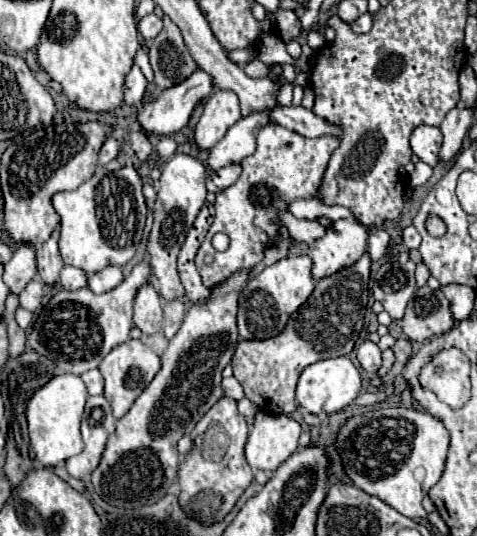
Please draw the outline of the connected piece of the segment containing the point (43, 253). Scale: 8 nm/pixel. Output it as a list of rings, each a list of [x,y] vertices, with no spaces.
[[[53,231],[49,241],[37,245],[37,251],[35,251],[35,255],[37,255],[37,273],[39,273],[39,277],[45,285],[53,285],[59,277],[61,267],[63,267],[63,259],[59,255],[57,239],[59,239],[59,231]]]

